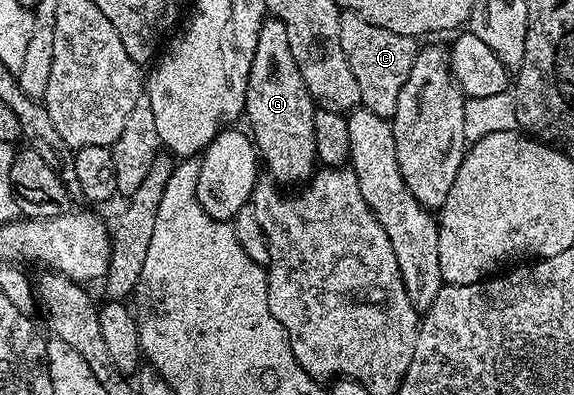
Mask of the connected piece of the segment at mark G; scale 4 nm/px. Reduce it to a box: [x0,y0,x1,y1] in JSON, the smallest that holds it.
[244,17,316,185]

